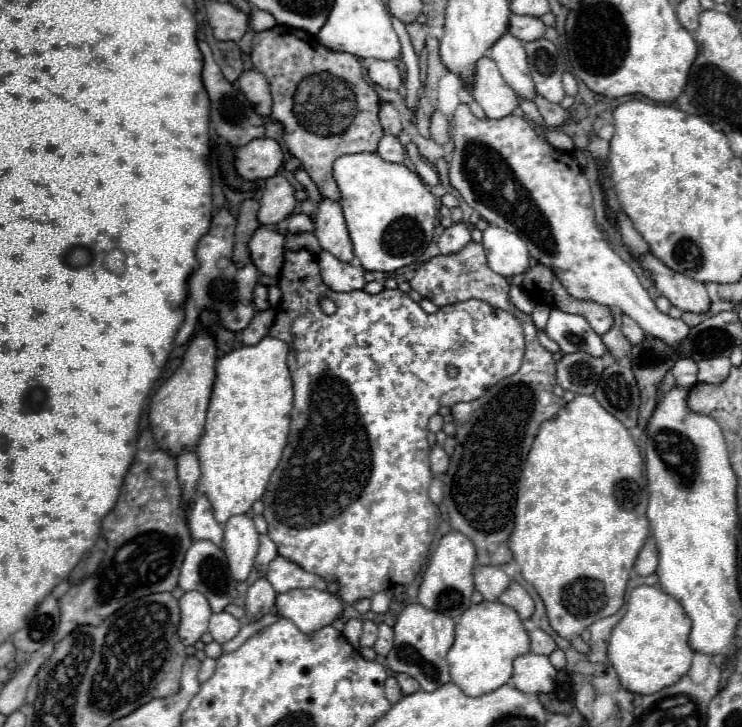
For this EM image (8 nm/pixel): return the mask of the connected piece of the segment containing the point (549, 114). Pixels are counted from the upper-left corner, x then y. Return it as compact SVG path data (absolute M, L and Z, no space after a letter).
M539 94L533 98L533 102L535 102L535 106L537 106L537 110L543 116L547 126L561 126L561 124L565 124L567 110L563 110L559 104L551 104L543 96L539 96Z

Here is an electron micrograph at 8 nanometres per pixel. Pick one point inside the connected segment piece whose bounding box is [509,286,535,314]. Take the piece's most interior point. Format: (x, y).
(518, 297)

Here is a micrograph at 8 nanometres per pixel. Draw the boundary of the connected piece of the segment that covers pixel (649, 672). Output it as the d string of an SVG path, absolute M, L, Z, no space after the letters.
M637 586L627 600L625 616L611 632L607 648L609 662L613 664L621 686L629 692L651 694L683 678L689 672L695 654L687 644L689 634L691 620L673 596L657 586Z

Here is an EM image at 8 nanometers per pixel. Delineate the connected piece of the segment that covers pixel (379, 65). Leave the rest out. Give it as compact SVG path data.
M373 60L367 68L367 74L371 82L379 84L381 88L387 90L397 90L401 86L401 74L399 66L395 62L385 62L385 60Z

